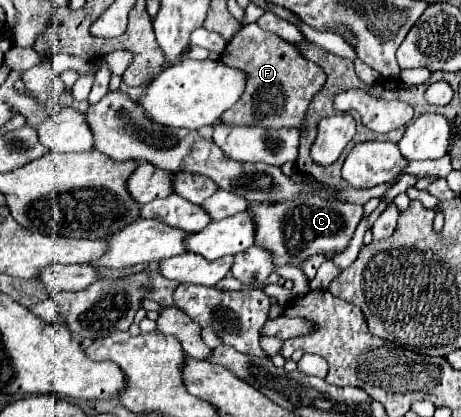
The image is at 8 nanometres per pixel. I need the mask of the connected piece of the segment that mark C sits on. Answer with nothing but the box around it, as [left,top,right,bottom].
[248,194,362,266]

